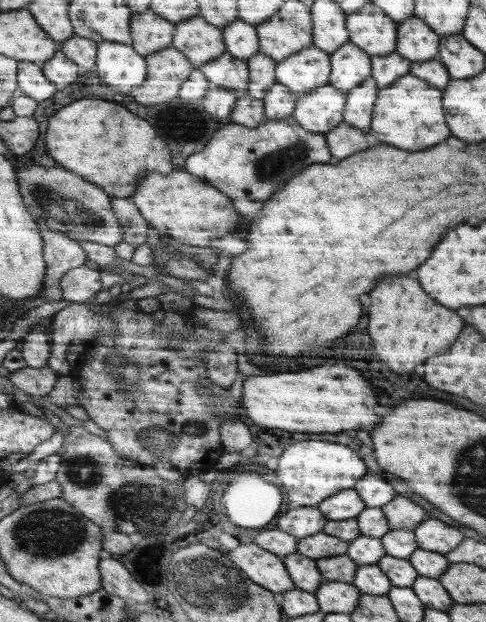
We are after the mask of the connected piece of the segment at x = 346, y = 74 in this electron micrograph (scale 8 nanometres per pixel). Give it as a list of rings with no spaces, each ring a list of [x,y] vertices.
[[[346,42],[346,45],[332,52],[329,84],[345,94],[354,86],[362,85],[372,74],[372,57],[356,44]]]

